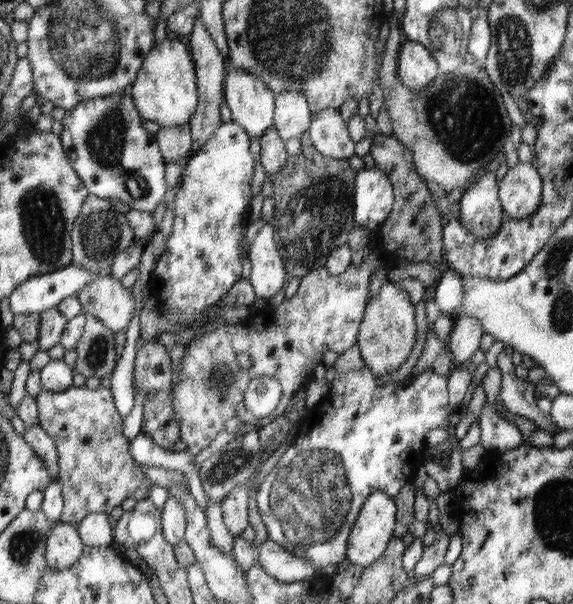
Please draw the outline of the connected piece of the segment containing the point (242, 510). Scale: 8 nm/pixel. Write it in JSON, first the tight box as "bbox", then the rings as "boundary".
{"bbox":[219,484,248,534],"boundary":[[[241,484],[230,491],[230,494],[219,503],[223,512],[224,524],[233,534],[242,534],[248,526],[248,484]]]}

